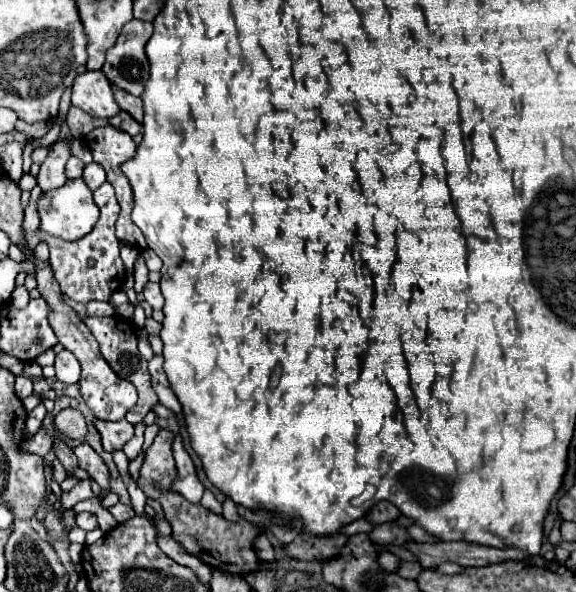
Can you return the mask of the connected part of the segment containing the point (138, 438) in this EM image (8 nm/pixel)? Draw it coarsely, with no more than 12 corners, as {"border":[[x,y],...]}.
{"border":[[141,423],[135,425],[135,437],[123,447],[129,459],[135,459],[143,447]]}

